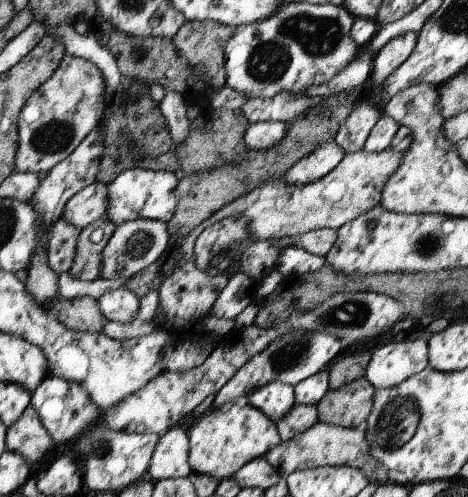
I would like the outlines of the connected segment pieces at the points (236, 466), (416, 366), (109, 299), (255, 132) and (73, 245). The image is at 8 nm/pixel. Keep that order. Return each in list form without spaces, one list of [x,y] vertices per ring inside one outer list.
[[[234,405],[226,412],[209,410],[190,428],[189,440],[189,464],[193,473],[205,474],[219,481],[232,479],[242,466],[266,456],[266,452],[276,448],[282,441],[277,424],[261,409],[250,405]]]
[[[402,340],[380,346],[368,361],[365,378],[376,390],[394,388],[429,366],[426,340]]]
[[[124,287],[102,294],[102,298],[98,298],[97,302],[100,312],[108,321],[120,322],[120,324],[132,322],[138,313],[142,312],[141,300],[137,293],[130,292]]]
[[[282,121],[250,122],[244,135],[248,149],[258,152],[270,150],[288,134],[289,124]]]
[[[62,218],[46,228],[46,256],[54,272],[68,273],[73,267],[81,232],[81,228],[68,224],[68,221]]]

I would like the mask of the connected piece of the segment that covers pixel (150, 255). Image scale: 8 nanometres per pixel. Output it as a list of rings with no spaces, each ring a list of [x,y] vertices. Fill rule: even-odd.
[[[138,218],[126,221],[115,227],[108,244],[102,250],[102,266],[98,278],[112,280],[124,278],[124,280],[138,274],[147,266],[158,261],[167,251],[168,247],[167,223],[156,219]]]

